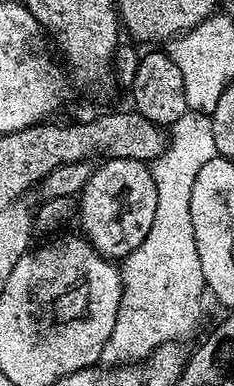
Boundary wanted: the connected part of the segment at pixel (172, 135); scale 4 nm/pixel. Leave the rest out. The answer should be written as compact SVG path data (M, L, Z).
M188 110L167 131L164 150L151 163L154 188L158 188L158 208L146 240L134 248L119 267L122 296L114 332L102 348L100 362L105 367L141 363L167 342L184 340L200 318L200 301L206 298L198 244L194 244L194 224L190 220L190 195L194 179L205 164L217 158L212 119L203 110Z

